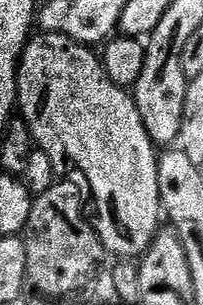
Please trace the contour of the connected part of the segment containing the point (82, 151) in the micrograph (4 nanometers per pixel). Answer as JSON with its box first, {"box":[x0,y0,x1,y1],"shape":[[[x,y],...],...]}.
{"box":[17,32,163,258],"shape":[[[41,32],[37,35],[34,35],[26,44],[24,54],[21,56],[21,62],[18,64],[17,92],[20,113],[28,123],[36,147],[48,157],[50,165],[58,175],[63,176],[68,173],[66,172],[67,163],[75,166],[79,171],[85,174],[83,184],[87,189],[88,199],[91,201],[91,204],[91,199],[93,199],[93,204],[97,207],[97,216],[95,212],[95,215],[92,217],[93,227],[97,229],[97,233],[103,242],[106,253],[113,255],[114,252],[114,257],[117,258],[141,258],[145,255],[150,246],[152,246],[153,240],[162,227],[163,209],[159,190],[159,170],[157,162],[159,154],[144,125],[144,120],[141,118],[135,99],[124,87],[119,86],[112,80],[105,68],[104,61],[98,55],[96,57],[92,53],[94,51],[88,45],[80,44],[65,35],[57,33]]]}

